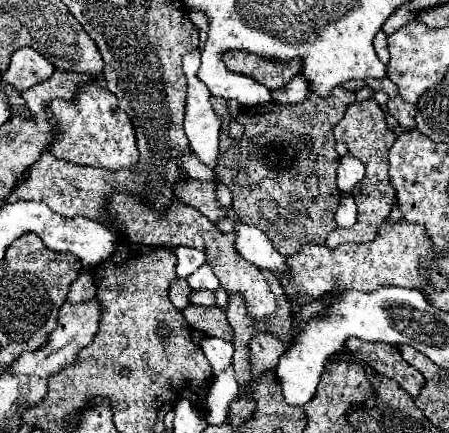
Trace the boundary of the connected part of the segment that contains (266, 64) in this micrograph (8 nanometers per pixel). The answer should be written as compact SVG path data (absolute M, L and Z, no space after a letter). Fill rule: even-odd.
M227 50L223 54L223 62L227 70L247 74L269 90L279 90L301 70L301 58L295 58L293 62L273 62L245 50Z

